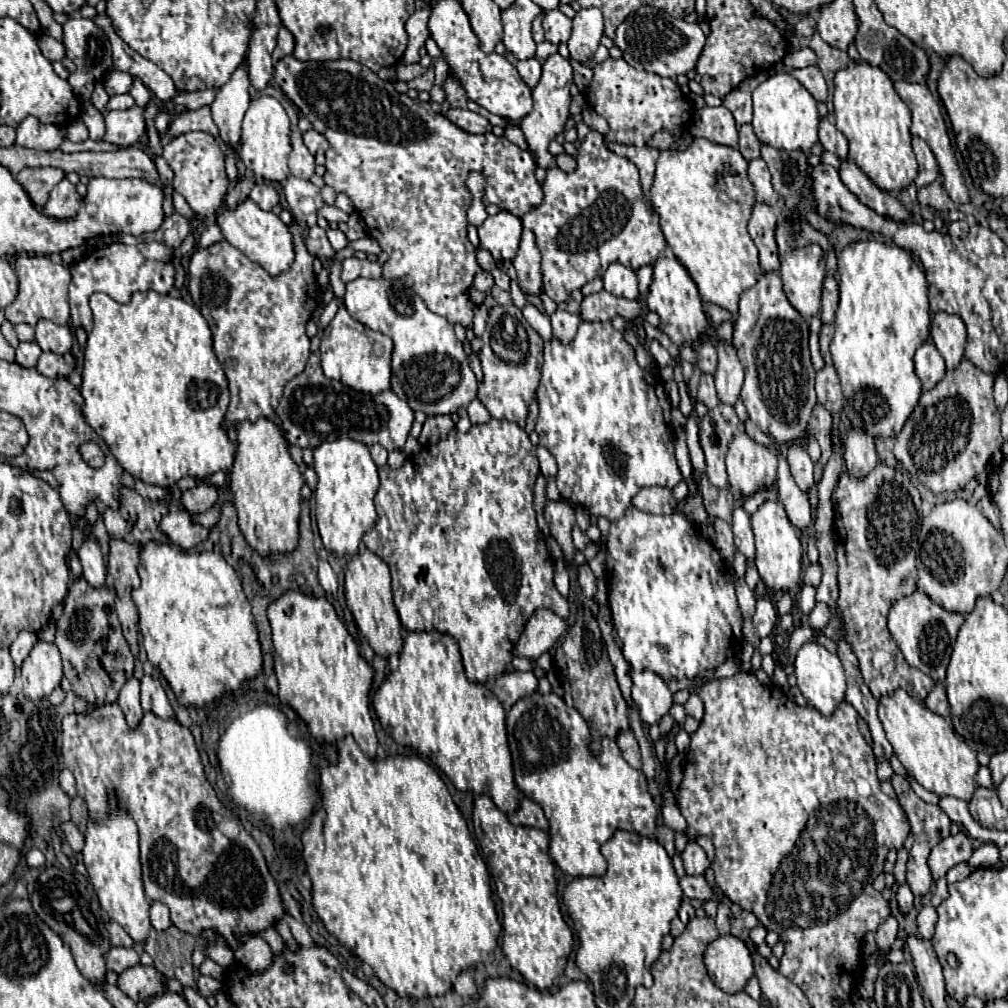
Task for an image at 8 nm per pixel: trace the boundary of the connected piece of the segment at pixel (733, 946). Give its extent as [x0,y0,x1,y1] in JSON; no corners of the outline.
[704,935,754,993]

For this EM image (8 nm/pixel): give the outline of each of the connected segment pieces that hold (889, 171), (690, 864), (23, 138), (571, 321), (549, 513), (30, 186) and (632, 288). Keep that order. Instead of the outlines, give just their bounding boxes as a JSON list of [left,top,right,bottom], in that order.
[[834,63,918,191],[680,841,710,875],[16,117,66,151],[552,311,582,345],[544,501,574,563],[16,167,64,209],[604,263,638,299]]

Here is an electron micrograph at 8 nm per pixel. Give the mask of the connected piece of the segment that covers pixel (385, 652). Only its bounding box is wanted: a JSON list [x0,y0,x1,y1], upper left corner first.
[346,545,402,657]

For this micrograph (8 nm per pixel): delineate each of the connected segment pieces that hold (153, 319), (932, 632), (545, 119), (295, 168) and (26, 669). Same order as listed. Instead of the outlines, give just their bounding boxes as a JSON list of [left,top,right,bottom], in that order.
[[80,291,236,487],[888,591,964,681],[520,53,572,169],[290,131,314,179],[22,641,62,701]]

